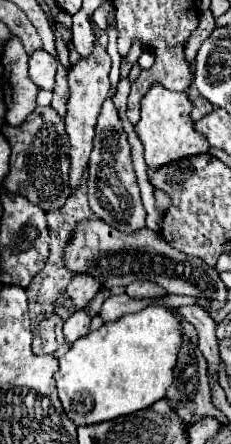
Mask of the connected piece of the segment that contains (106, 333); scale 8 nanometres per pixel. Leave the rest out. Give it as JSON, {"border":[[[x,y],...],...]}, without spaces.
{"border":[[[150,305],[140,313],[120,317],[120,321],[104,323],[98,331],[90,331],[86,337],[74,341],[70,351],[60,357],[60,369],[54,373],[58,397],[70,421],[74,425],[96,425],[102,421],[128,415],[166,397],[166,389],[172,385],[172,371],[180,349],[180,323],[166,307]]]}

